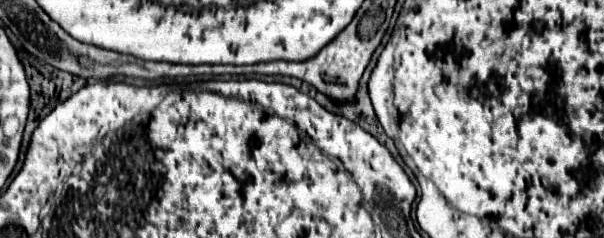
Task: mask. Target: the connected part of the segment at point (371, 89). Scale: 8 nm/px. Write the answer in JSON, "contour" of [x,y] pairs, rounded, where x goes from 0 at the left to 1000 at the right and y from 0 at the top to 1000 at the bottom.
{"contour":[[[646,172],[636,197],[623,282],[616,290],[613,340],[609,340],[609,391],[629,525],[636,534],[639,567],[646,555],[652,584],[652,567],[657,563],[657,513],[642,475],[649,450],[649,214],[652,214],[652,172]]]}

